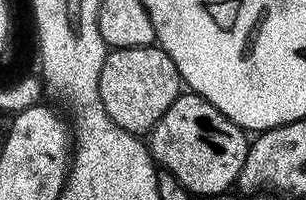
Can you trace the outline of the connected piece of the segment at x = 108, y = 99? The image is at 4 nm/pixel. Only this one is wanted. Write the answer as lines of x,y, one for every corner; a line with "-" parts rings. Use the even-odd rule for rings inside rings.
151,45
149,47
116,47
107,50
106,60
100,69
100,101
110,120
120,129
139,137
145,136
156,125
156,121
160,121
160,117
168,113
172,101
176,101
183,91
184,84
172,57
168,57
168,53
161,47

